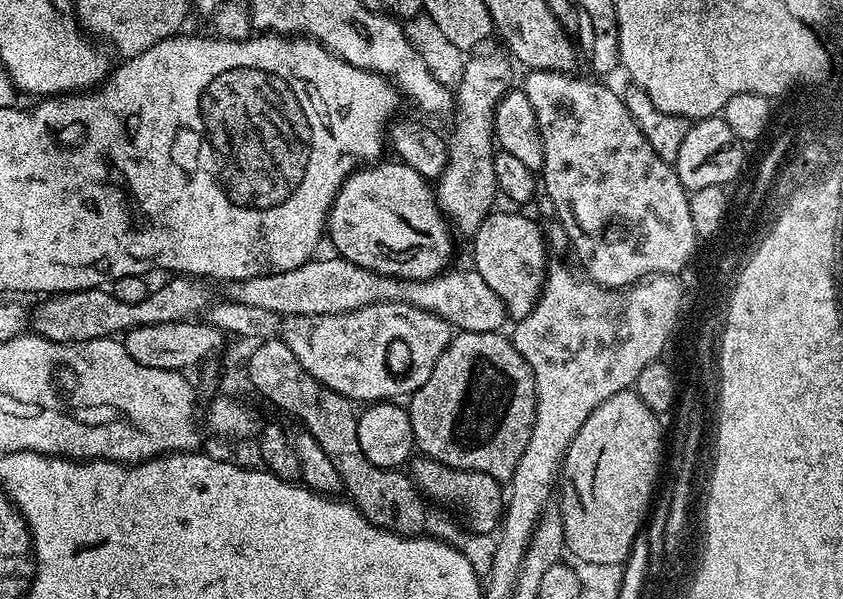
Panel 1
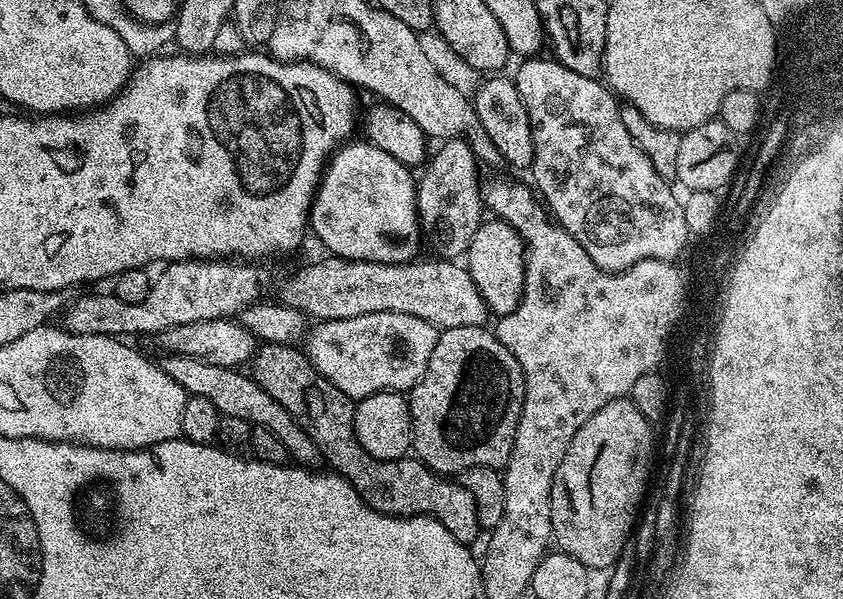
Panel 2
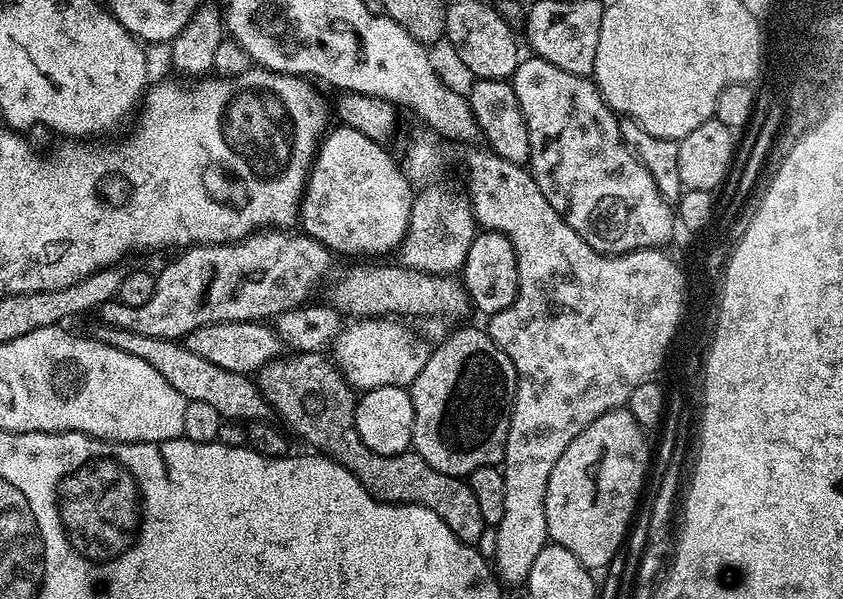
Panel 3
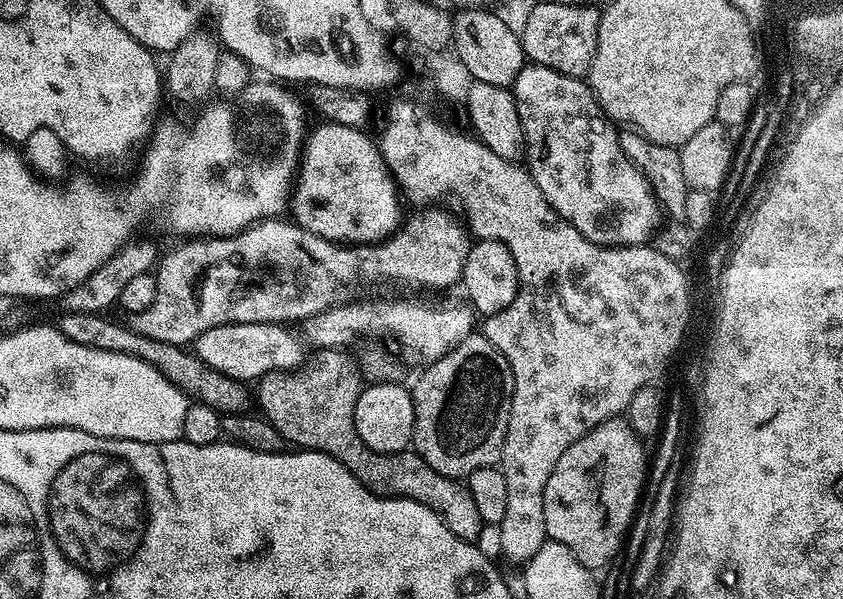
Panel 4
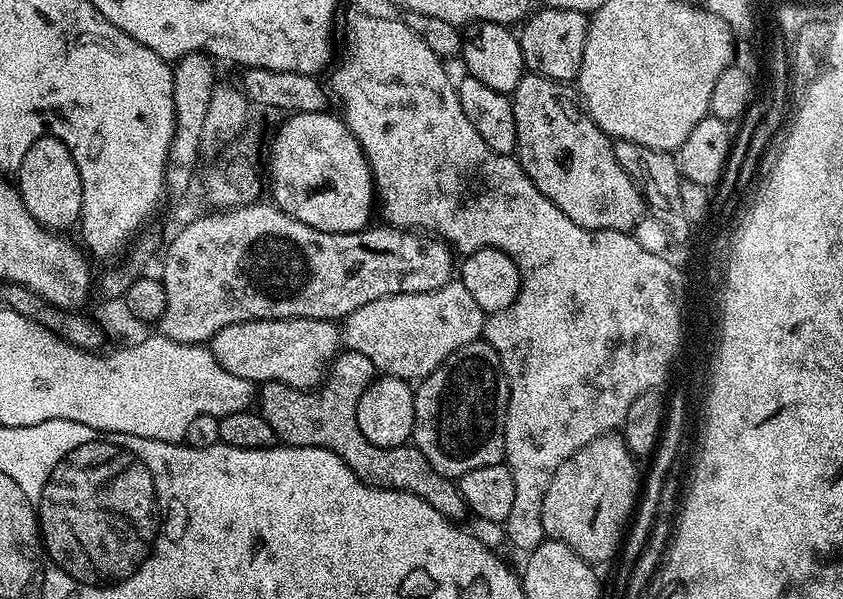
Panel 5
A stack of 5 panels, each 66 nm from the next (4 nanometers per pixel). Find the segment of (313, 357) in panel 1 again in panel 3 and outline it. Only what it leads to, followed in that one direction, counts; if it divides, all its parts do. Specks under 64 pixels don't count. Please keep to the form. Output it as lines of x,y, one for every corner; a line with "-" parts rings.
356,318
341,327
330,345
330,356
344,379
356,390
378,386
411,386
426,366
430,344
396,318

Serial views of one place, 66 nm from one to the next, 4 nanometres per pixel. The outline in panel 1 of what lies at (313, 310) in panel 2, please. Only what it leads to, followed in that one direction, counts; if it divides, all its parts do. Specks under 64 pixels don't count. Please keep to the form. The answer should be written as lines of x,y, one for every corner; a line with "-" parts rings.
313,258
294,270
282,274
266,274
258,278
230,280
223,285
223,295
236,304
262,306
275,316
309,316
310,314
342,314
358,310
362,306
381,304
393,300
399,304
413,304
422,310
430,310
448,321
453,329
461,332
500,332
510,317
502,298
490,290
482,274
445,271
432,280
399,280
366,270
349,260

